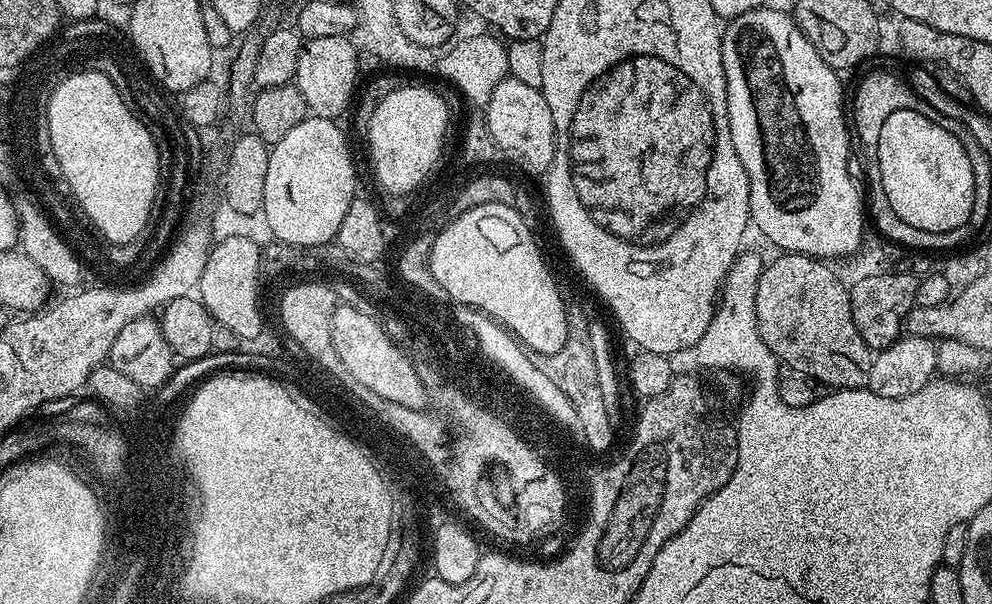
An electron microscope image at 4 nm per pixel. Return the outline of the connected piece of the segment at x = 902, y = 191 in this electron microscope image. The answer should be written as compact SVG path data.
M894 110L894 114L890 114L890 118L886 118L880 127L876 157L878 170L882 170L880 185L886 198L890 198L890 206L894 206L894 214L898 214L902 222L910 222L910 226L927 232L963 228L974 206L976 175L970 166L970 158L966 158L966 150L962 150L962 142L941 126L939 120L926 118L924 112Z

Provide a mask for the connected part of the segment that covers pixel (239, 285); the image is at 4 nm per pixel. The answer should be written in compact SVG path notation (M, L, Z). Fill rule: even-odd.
M248 236L217 239L204 257L198 299L217 325L234 330L241 341L255 341L265 331L260 317L261 245Z

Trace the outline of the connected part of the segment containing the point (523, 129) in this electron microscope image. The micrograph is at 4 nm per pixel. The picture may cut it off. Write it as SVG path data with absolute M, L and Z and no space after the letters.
M508 74L494 87L483 112L488 119L487 133L500 141L504 148L508 148L508 152L513 153L512 156L517 156L521 161L520 168L524 166L532 168L529 177L543 177L550 162L554 162L556 145L554 118L550 118L550 106L546 106L544 93L534 86L526 86L518 78Z

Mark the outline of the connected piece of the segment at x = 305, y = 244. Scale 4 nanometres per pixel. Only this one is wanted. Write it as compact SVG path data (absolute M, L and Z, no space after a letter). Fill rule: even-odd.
M312 116L271 145L262 217L272 236L284 245L303 250L333 243L346 210L350 210L350 202L357 199L356 168L340 126L337 121Z

